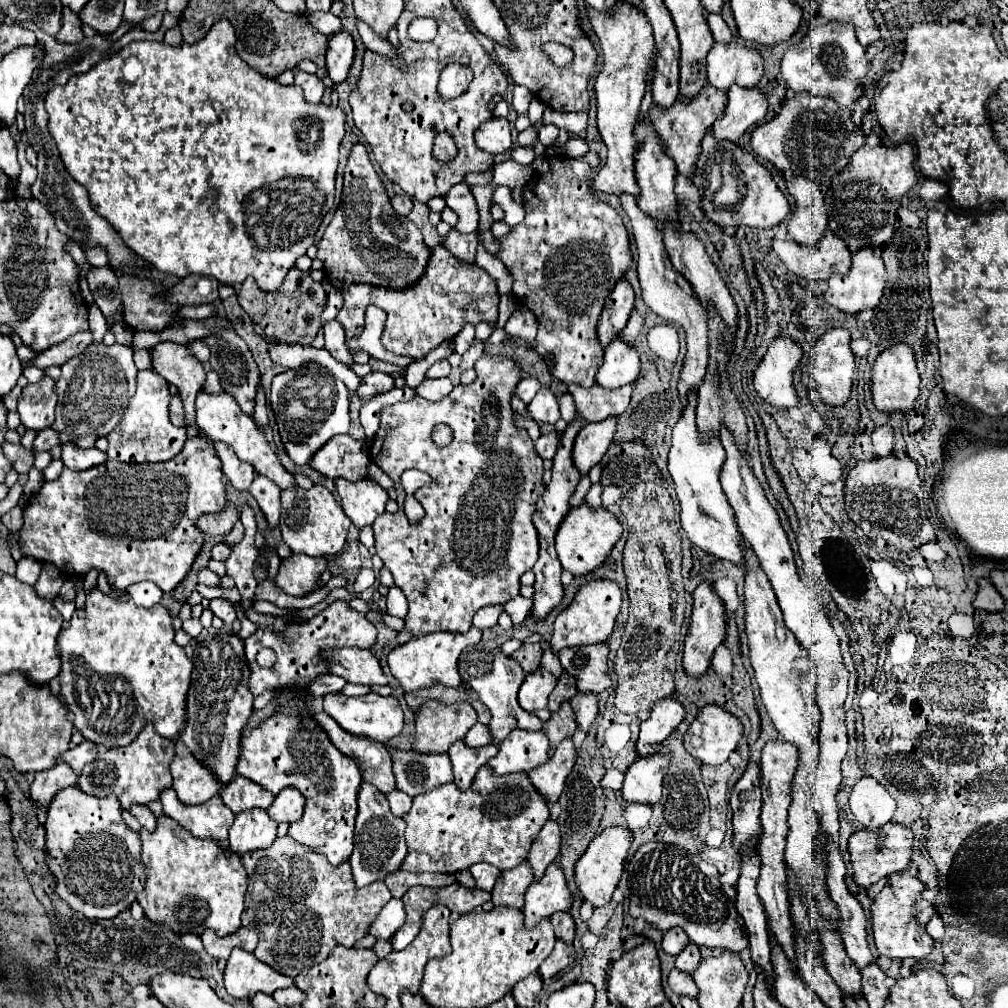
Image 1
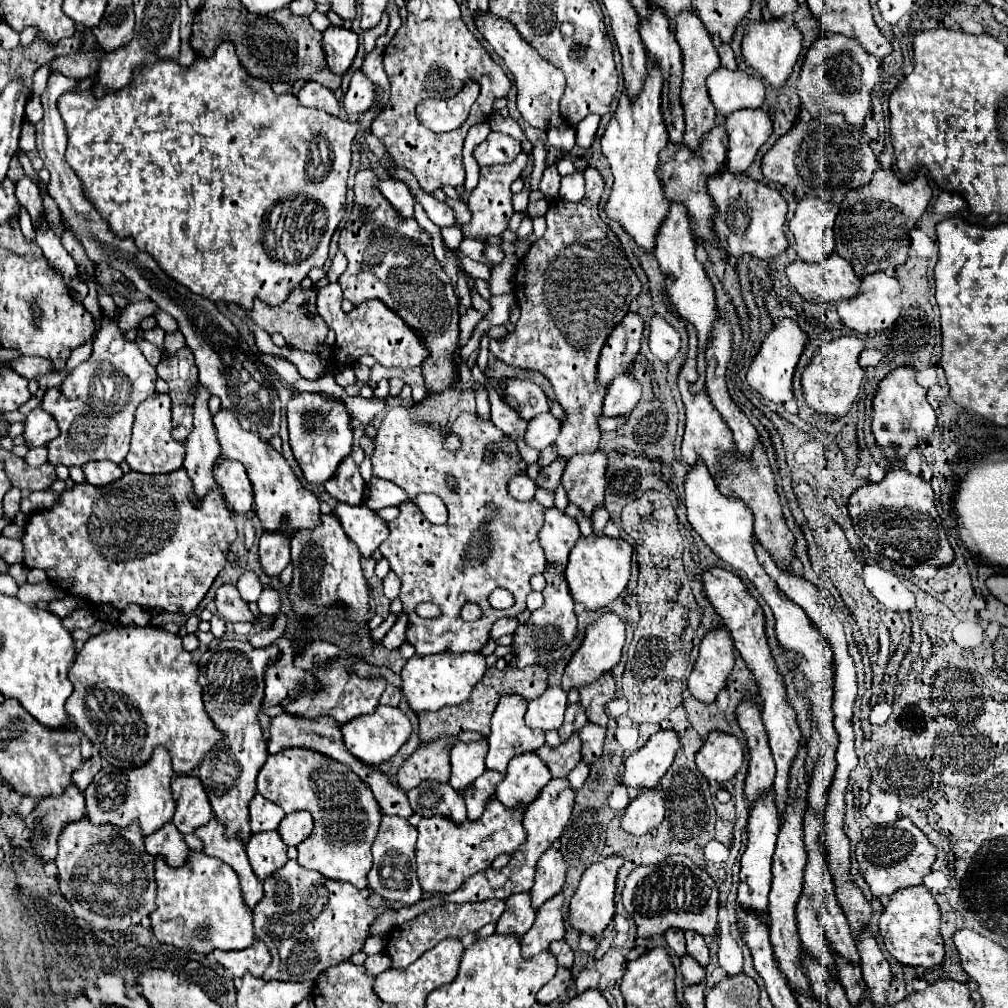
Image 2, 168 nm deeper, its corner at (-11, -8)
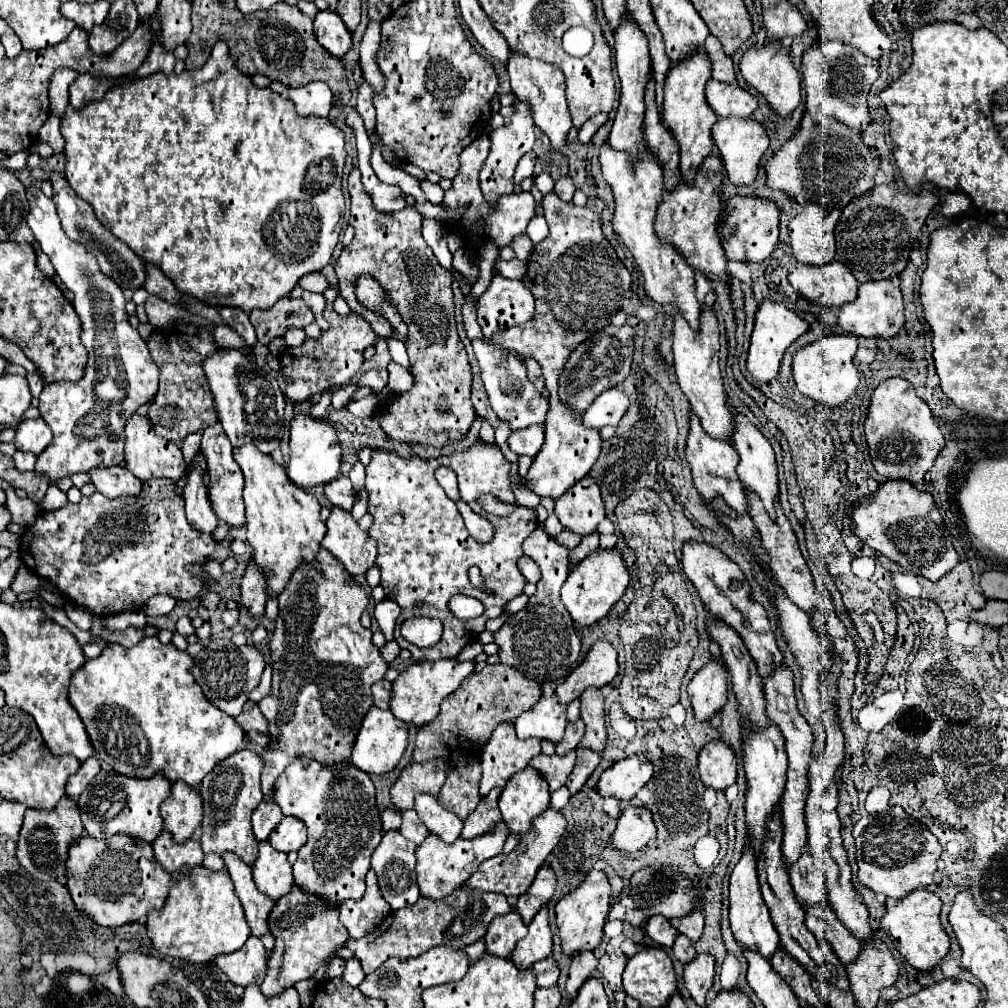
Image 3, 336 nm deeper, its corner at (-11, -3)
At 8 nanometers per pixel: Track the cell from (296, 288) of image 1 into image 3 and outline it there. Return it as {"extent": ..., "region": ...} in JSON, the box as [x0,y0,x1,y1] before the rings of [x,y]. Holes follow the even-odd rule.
{"extent":[249,296,315,344],"region":[[[285,296],[269,310],[253,310],[249,314],[261,344],[269,344],[273,338],[283,336],[291,328],[305,328],[315,322],[315,314],[303,298]]]}

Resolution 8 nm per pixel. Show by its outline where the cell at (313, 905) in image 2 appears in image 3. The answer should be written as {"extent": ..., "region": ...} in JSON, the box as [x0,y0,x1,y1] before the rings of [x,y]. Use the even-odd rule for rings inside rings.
{"extent":[261,884,349,996],"region":[[[293,884],[293,888],[281,900],[277,900],[267,922],[269,932],[275,938],[275,946],[267,962],[267,976],[261,984],[265,996],[275,996],[299,980],[311,978],[311,974],[325,962],[325,958],[349,938],[347,928],[339,922],[339,906],[323,902],[323,898],[313,892],[305,892],[297,884]]]}

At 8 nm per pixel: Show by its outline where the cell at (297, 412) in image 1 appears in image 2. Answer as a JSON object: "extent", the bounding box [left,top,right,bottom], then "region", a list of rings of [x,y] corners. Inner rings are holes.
{"extent":[287,393,353,485],"region":[[[297,393],[287,405],[287,423],[291,449],[307,483],[323,485],[337,473],[339,463],[351,453],[353,429],[345,405],[341,401],[329,403],[319,393]]]}

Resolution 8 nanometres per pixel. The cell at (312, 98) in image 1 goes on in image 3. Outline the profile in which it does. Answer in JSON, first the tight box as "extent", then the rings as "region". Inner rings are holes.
{"extent":[289,82,333,116],"region":[[[309,82],[301,88],[289,88],[289,98],[293,100],[301,116],[329,116],[333,106],[333,92],[325,82]]]}

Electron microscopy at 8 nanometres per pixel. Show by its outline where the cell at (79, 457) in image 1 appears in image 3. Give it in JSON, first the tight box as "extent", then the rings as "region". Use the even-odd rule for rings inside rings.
{"extent":[89,466,141,498],"region":[[[97,466],[89,472],[95,488],[107,498],[117,498],[121,494],[139,494],[141,480],[129,474],[125,466]]]}

